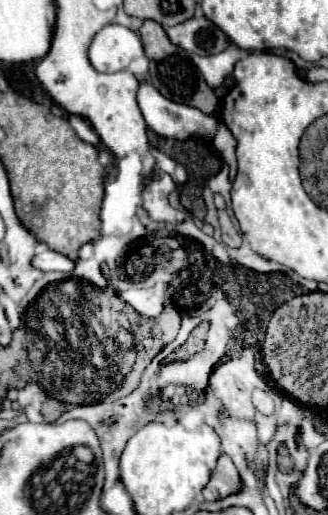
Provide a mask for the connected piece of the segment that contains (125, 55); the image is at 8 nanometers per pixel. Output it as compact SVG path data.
M105 25L89 47L91 65L101 73L115 73L129 67L135 57L143 55L143 43L135 31L125 25Z

